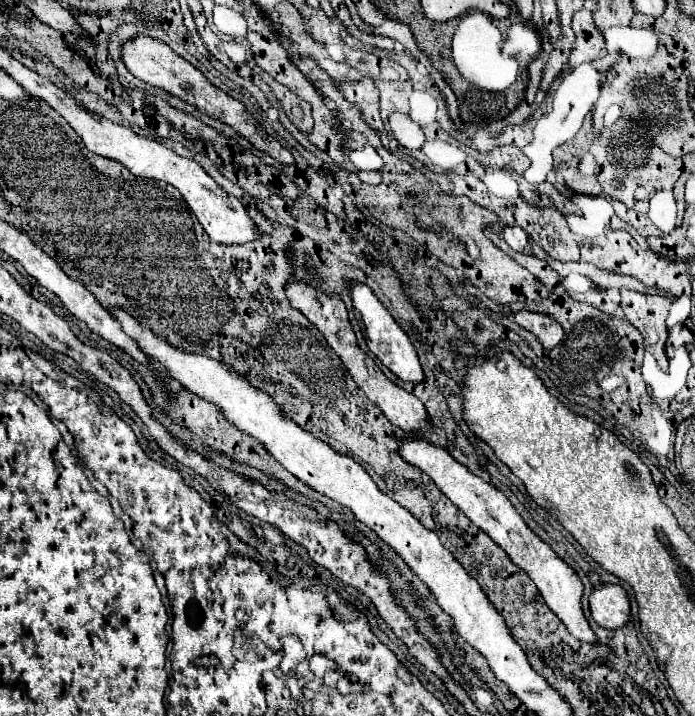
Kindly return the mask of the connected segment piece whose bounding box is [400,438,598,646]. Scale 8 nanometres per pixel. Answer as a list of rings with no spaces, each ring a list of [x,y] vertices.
[[[402,438],[400,444],[402,444],[400,454],[406,458],[406,462],[410,462],[412,466],[418,466],[422,472],[426,472],[436,482],[440,492],[446,494],[450,498],[450,502],[456,504],[472,520],[472,524],[482,528],[510,556],[510,560],[516,566],[520,566],[534,580],[544,602],[564,622],[568,632],[582,642],[598,646],[598,638],[582,612],[584,586],[582,586],[580,576],[564,560],[560,560],[558,554],[544,540],[540,540],[526,526],[526,522],[516,512],[512,502],[500,490],[496,490],[492,484],[484,482],[482,478],[472,474],[466,466],[456,462],[446,450],[434,446],[426,440],[414,440],[414,438]]]

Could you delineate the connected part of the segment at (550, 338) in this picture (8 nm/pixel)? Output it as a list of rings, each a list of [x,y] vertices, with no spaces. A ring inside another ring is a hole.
[[[520,310],[520,312],[514,314],[514,322],[518,326],[530,330],[532,334],[536,334],[536,338],[542,342],[542,346],[546,350],[552,350],[564,338],[562,326],[552,316],[548,316],[548,314]]]

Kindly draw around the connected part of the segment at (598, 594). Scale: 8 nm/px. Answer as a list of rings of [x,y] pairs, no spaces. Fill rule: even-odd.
[[[620,584],[596,586],[590,596],[590,612],[598,626],[618,630],[630,620],[630,598]]]

